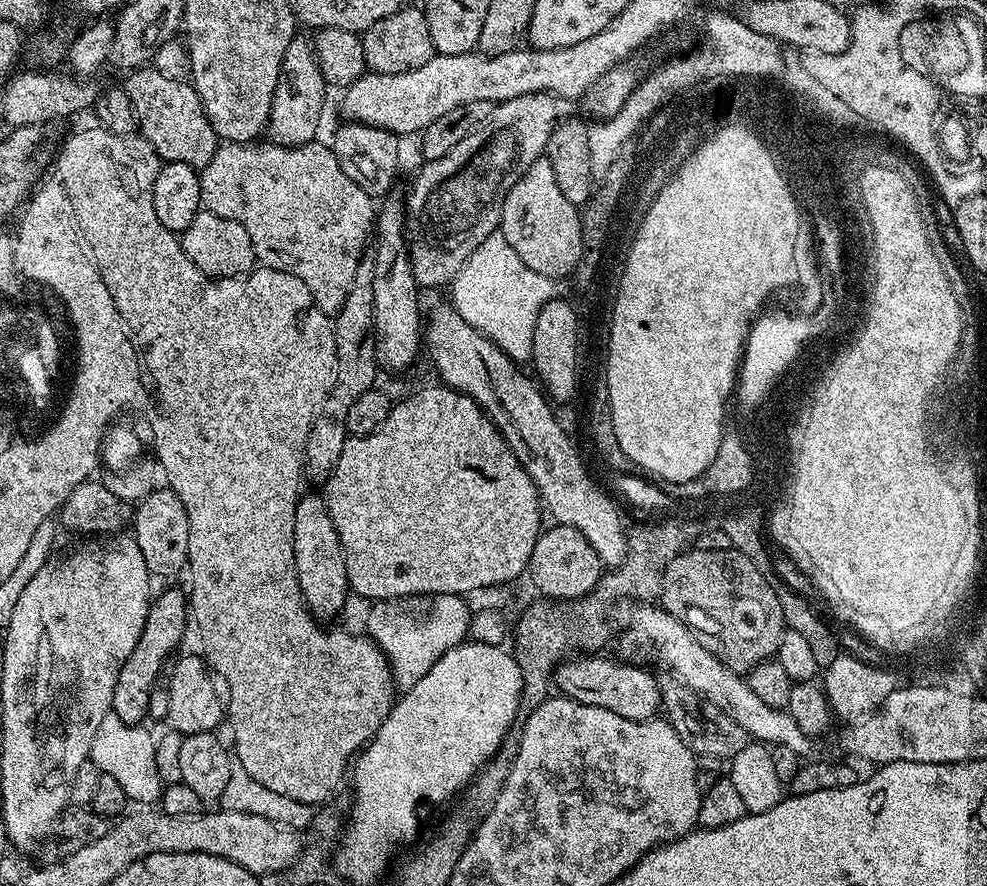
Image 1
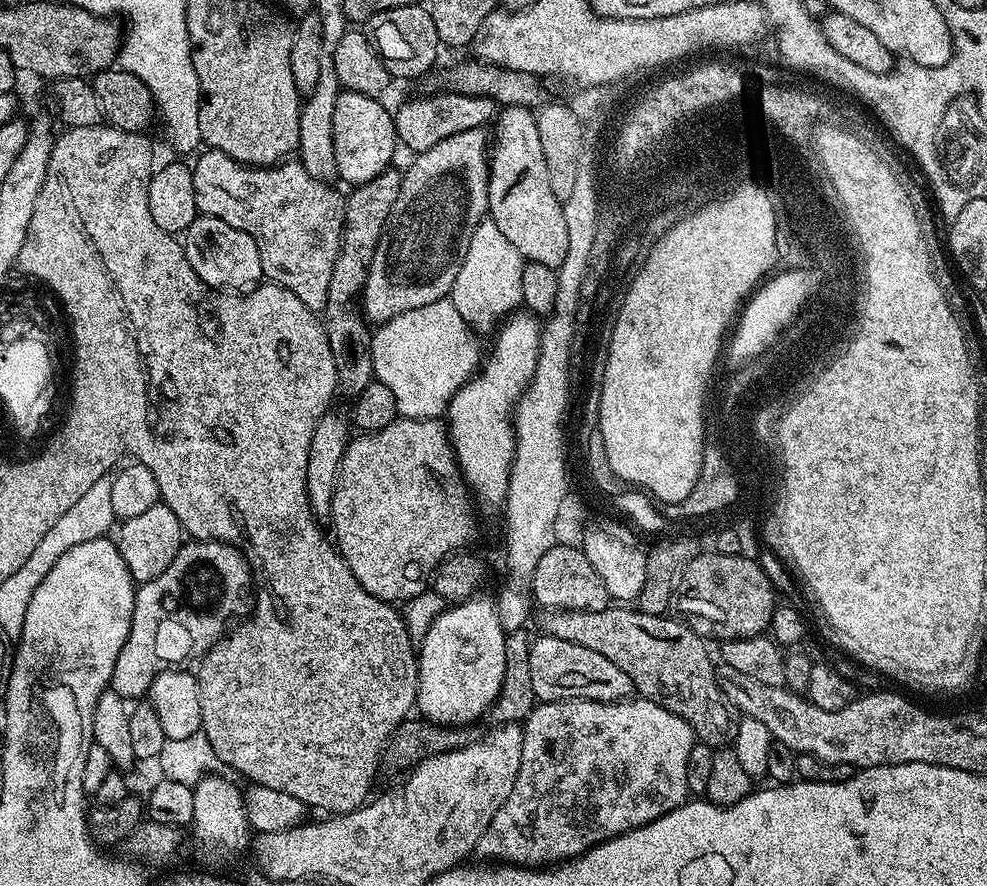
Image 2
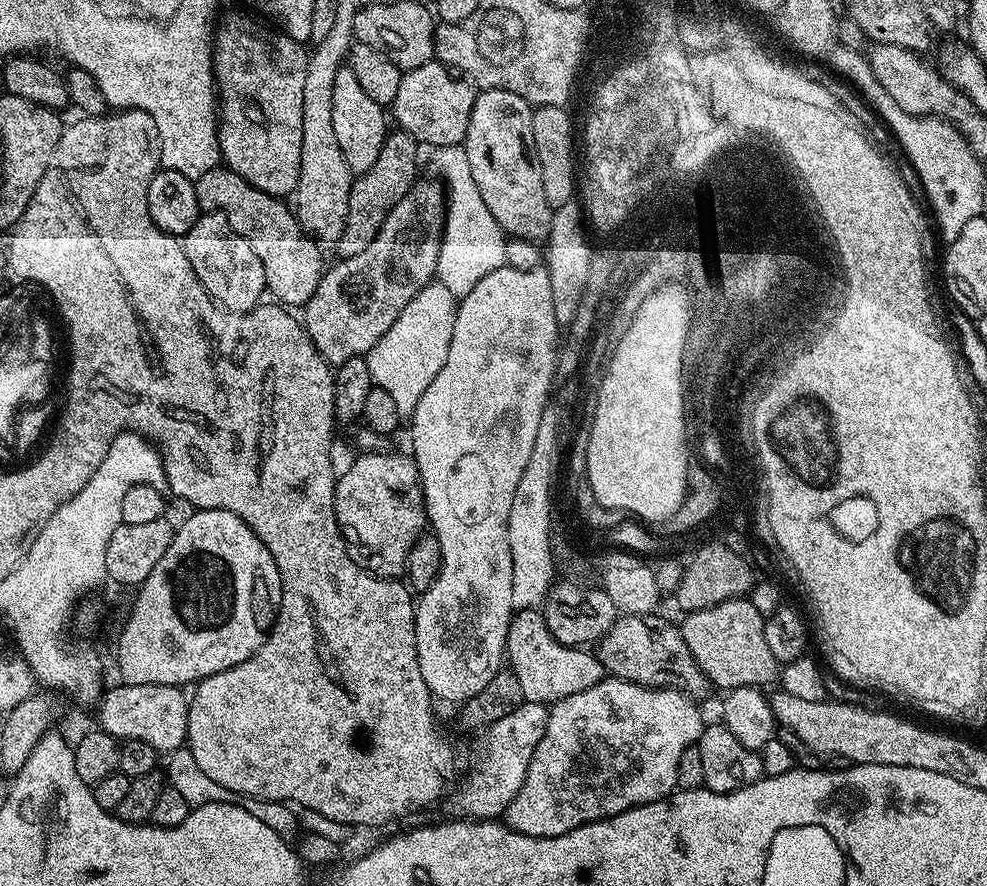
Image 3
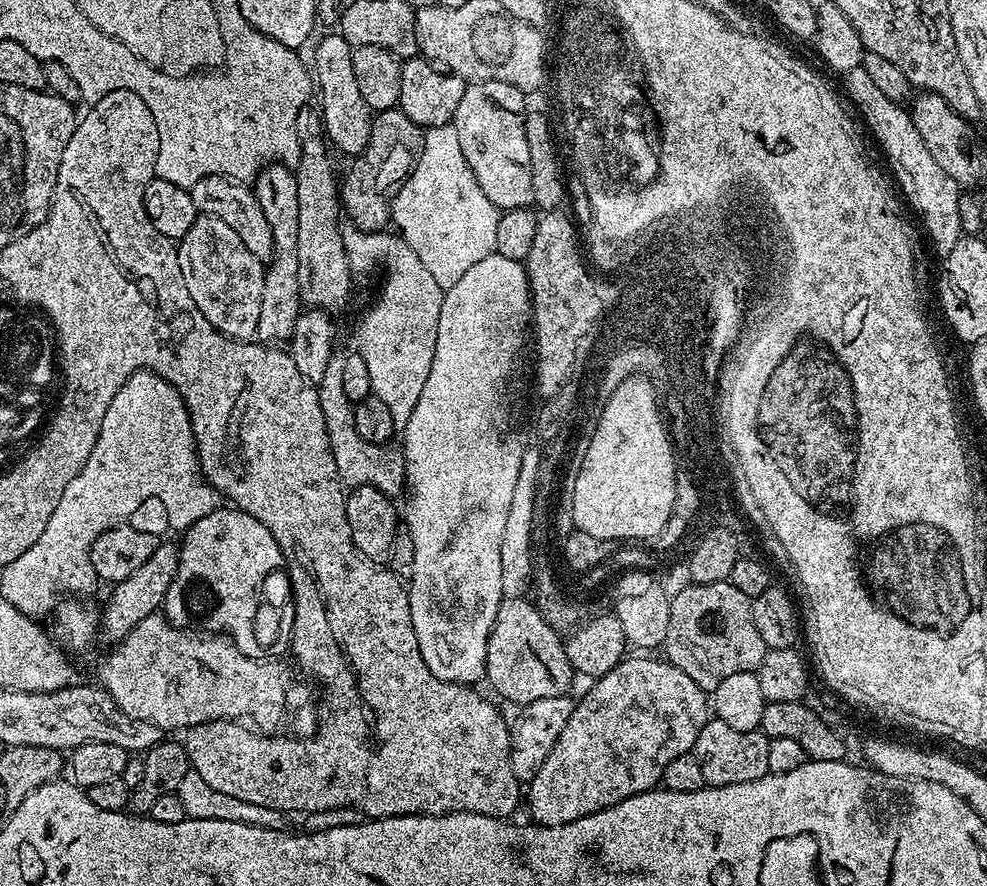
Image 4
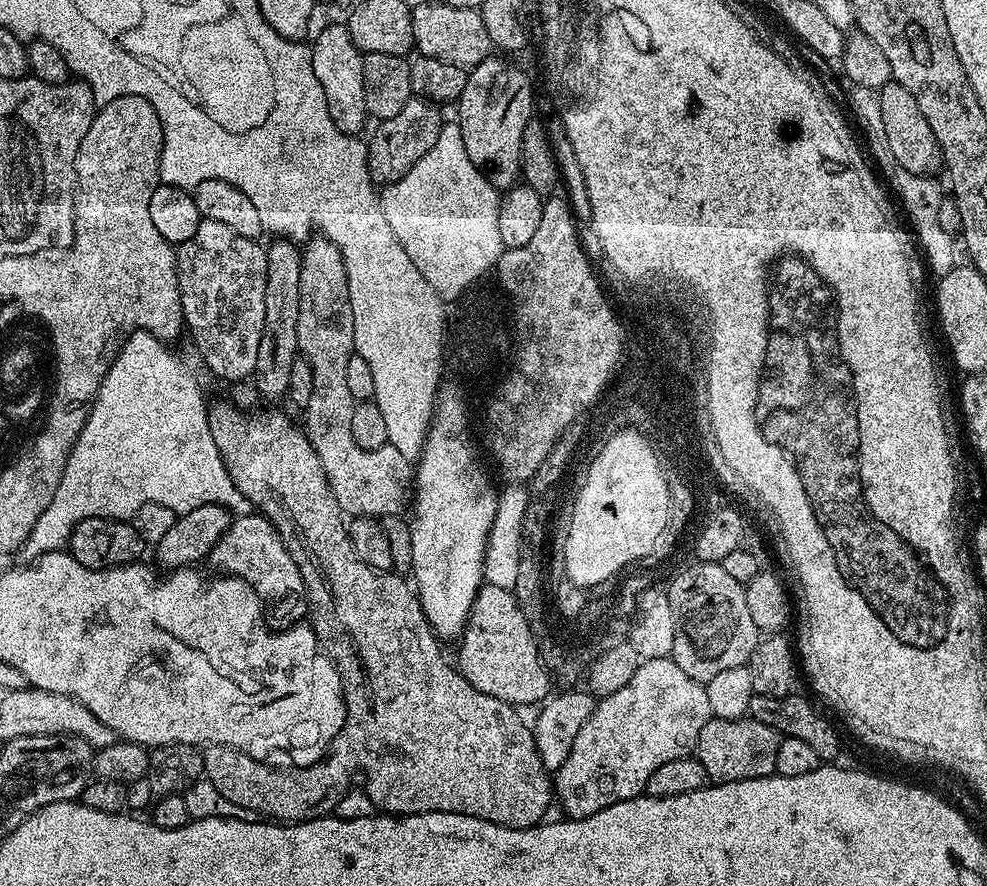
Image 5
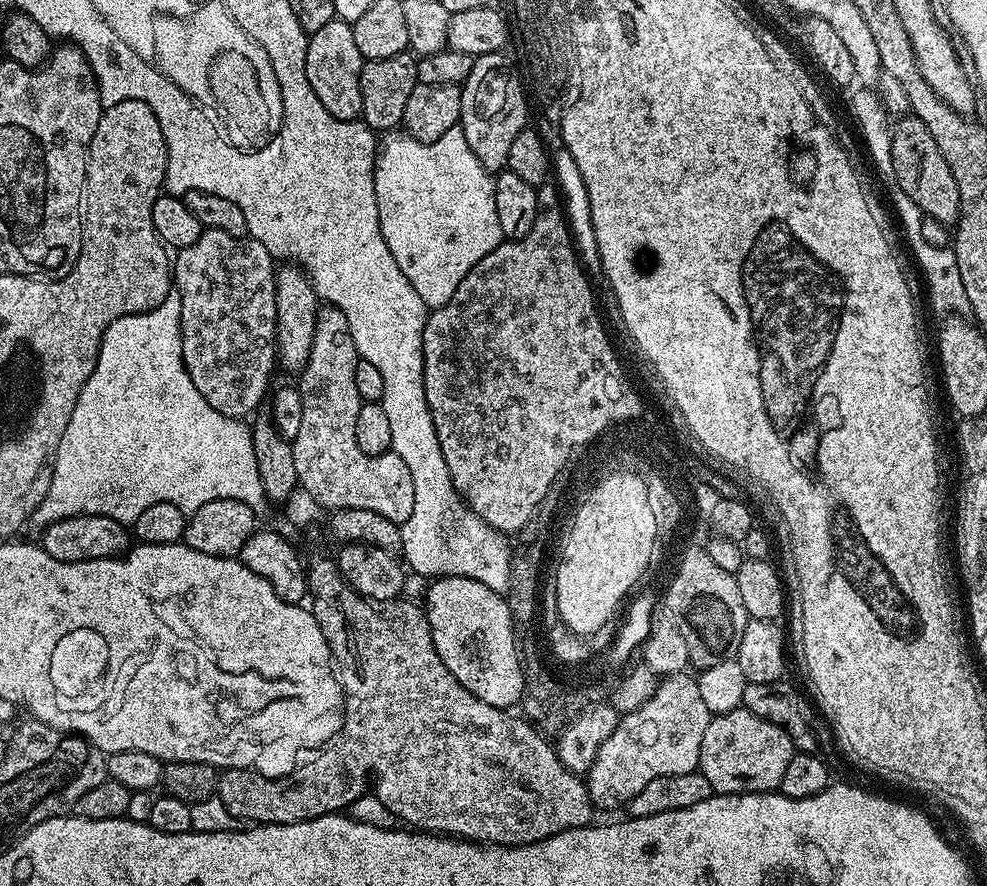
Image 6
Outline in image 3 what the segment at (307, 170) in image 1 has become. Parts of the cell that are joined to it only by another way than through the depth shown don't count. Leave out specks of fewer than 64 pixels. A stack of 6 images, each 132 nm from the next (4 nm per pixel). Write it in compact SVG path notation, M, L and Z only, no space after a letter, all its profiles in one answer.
M227 166L211 168L194 183L201 209L223 212L233 230L242 234L246 242L250 242L266 274L265 289L269 293L273 292L277 296L273 297L281 305L307 304L314 290L318 290L318 282L326 271L326 263L320 257L321 245L300 227L295 211L289 205L287 208L283 199L250 186L250 182L231 172Z

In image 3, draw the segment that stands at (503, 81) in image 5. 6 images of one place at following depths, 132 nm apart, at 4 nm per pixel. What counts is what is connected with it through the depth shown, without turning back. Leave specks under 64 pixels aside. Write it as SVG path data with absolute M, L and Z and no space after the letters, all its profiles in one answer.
M510 90L477 91L463 146L478 194L482 194L486 210L494 214L494 222L509 237L544 242L551 234L553 209L546 202L542 174L532 153L532 109L533 105Z

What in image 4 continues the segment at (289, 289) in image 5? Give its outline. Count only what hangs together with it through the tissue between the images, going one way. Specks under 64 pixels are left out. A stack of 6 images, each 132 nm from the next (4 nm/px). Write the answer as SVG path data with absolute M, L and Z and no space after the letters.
M269 164L256 175L254 191L266 222L270 222L272 238L272 254L264 269L262 310L258 314L256 336L264 342L284 342L291 337L302 311L298 286L298 182L295 171L287 164Z

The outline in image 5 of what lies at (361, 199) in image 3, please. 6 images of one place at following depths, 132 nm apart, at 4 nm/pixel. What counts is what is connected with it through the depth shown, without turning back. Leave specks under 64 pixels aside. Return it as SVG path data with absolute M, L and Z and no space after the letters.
M414 98L394 118L386 118L375 125L376 133L367 141L368 169L377 185L387 186L393 180L401 180L408 168L418 162L438 142L438 134L443 130L446 120L440 117L435 103L423 98Z

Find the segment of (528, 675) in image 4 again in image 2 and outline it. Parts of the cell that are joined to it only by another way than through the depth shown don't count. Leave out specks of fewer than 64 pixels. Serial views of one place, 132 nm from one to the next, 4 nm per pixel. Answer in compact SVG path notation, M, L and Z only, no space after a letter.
M537 635L529 646L529 678L537 701L549 700L597 700L611 704L614 700L627 700L633 695L632 679L606 654L586 650L574 642L562 642L562 638Z

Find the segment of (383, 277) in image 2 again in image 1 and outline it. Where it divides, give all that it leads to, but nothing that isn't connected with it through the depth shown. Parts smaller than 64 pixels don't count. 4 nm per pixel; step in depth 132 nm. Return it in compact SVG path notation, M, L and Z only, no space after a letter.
M535 92L499 101L493 107L492 117L485 124L449 148L442 158L429 160L423 165L425 168L417 174L404 206L408 257L416 283L421 289L436 288L439 284L451 285L458 270L462 270L466 258L470 258L480 243L499 229L506 194L510 194L512 187L523 178L526 170L530 170L534 161L545 155L556 121L569 115L568 104L567 99L554 96L551 92Z

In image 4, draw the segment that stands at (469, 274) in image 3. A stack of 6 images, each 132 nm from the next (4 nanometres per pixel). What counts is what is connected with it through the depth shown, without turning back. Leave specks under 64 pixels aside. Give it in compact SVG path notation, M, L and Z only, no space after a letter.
M455 123L443 124L427 129L424 134L424 149L412 167L412 173L404 181L398 194L392 200L391 223L396 224L395 231L422 258L422 266L430 270L434 282L447 290L471 270L482 258L486 258L496 250L494 234L498 234L498 218L500 212L492 205L490 198L482 194L470 166L466 162L466 154L462 154L462 145L458 142L458 130Z

